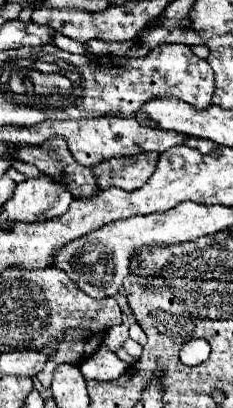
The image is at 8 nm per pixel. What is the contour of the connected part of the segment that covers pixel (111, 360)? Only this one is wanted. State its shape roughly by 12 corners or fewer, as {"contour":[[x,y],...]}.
{"contour":[[102,343],[80,371],[86,379],[112,381],[126,363]]}

